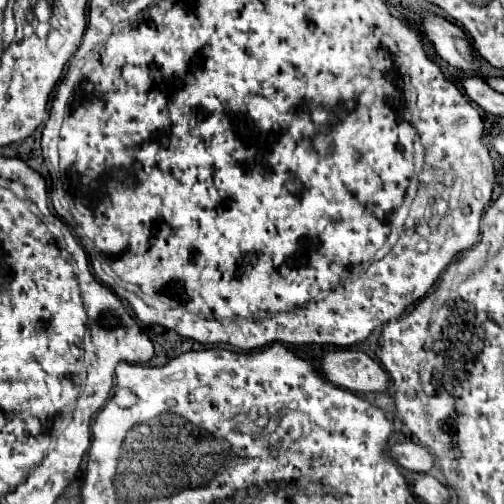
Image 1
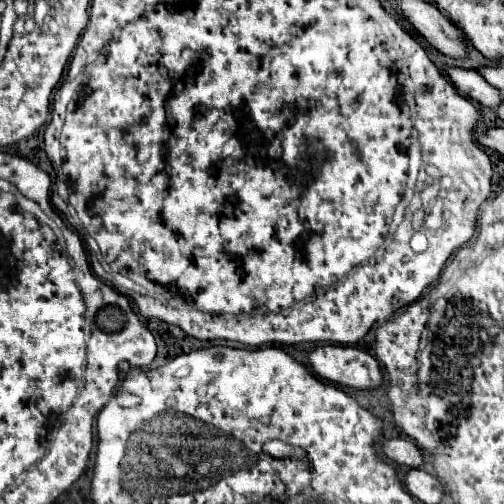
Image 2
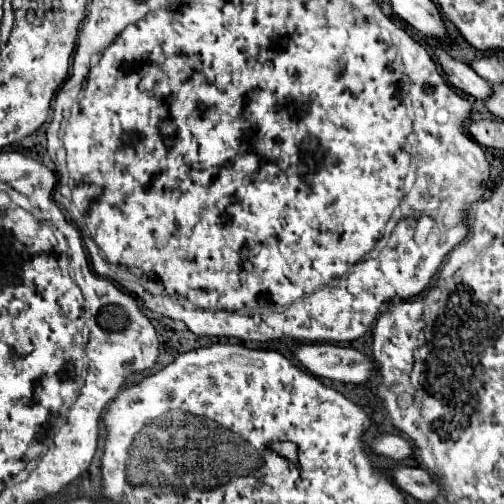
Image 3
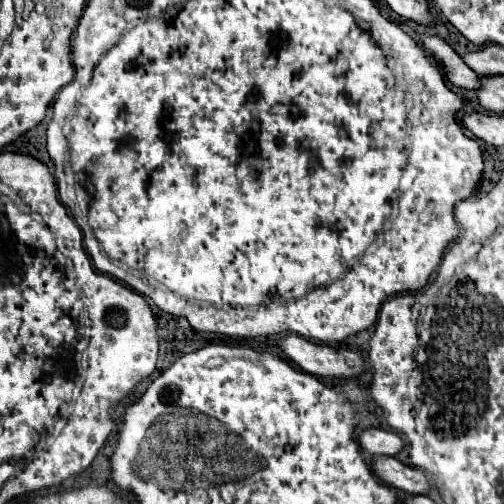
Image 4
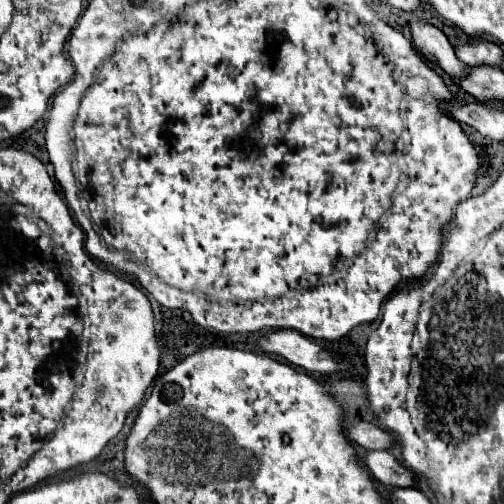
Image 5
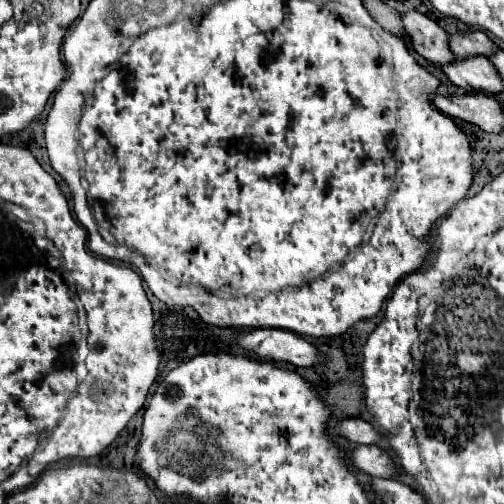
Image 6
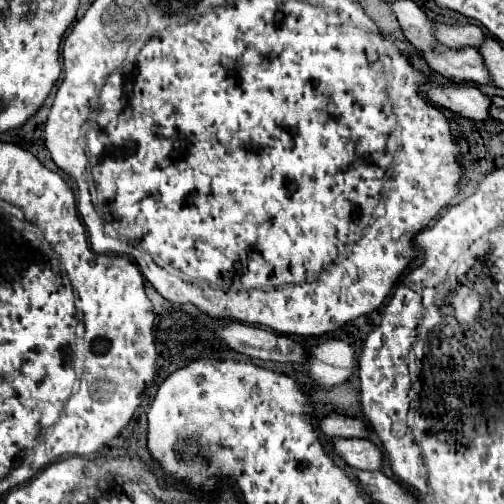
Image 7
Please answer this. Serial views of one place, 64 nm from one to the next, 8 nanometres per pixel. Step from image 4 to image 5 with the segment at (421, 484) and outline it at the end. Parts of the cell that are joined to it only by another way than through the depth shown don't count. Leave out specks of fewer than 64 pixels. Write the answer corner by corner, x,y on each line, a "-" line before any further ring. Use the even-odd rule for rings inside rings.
384,450
368,452
366,468
384,486
392,486
392,488
414,488
416,486
416,476
408,468
404,468
390,452
384,452

